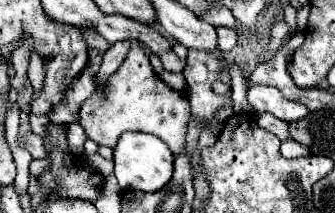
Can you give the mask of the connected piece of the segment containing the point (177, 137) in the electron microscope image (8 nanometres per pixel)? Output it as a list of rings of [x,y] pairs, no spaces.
[[[131,40],[131,50],[123,64],[107,78],[101,86],[95,86],[93,96],[89,96],[81,110],[79,110],[79,124],[83,126],[89,140],[97,142],[99,146],[117,144],[123,132],[147,132],[161,138],[173,154],[179,154],[185,146],[189,122],[189,100],[187,94],[171,90],[165,82],[153,72],[149,64],[149,56],[143,52],[141,44]]]

